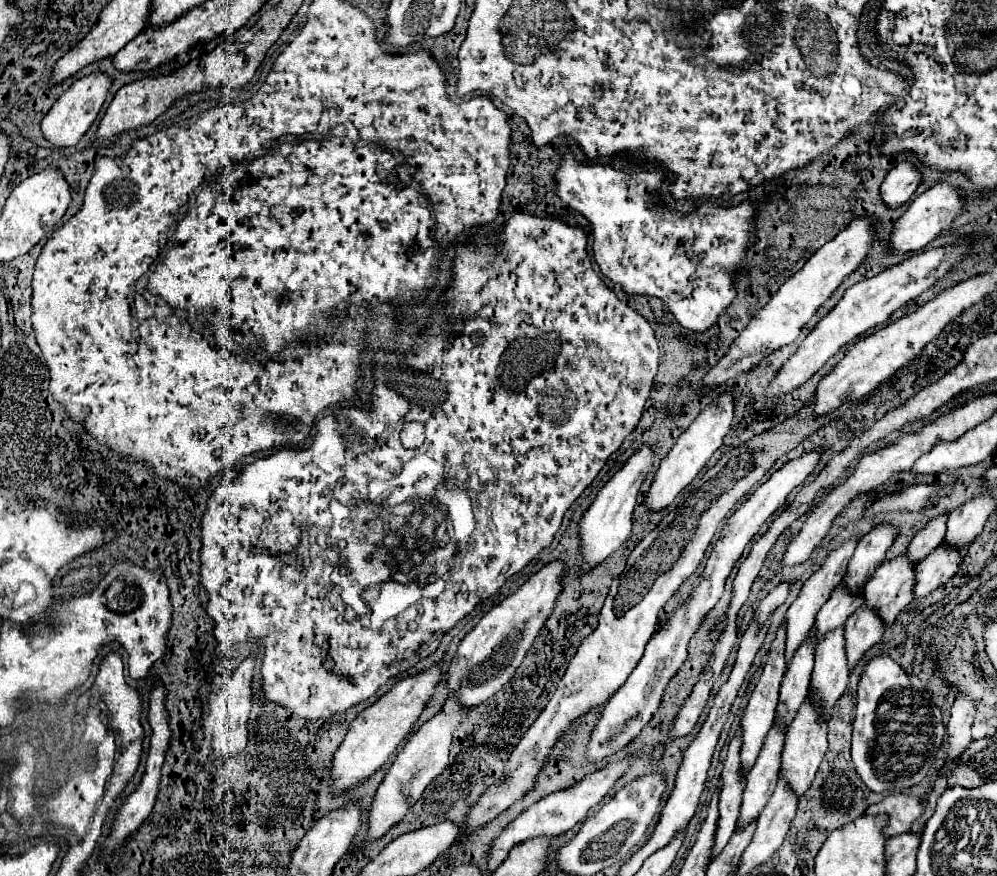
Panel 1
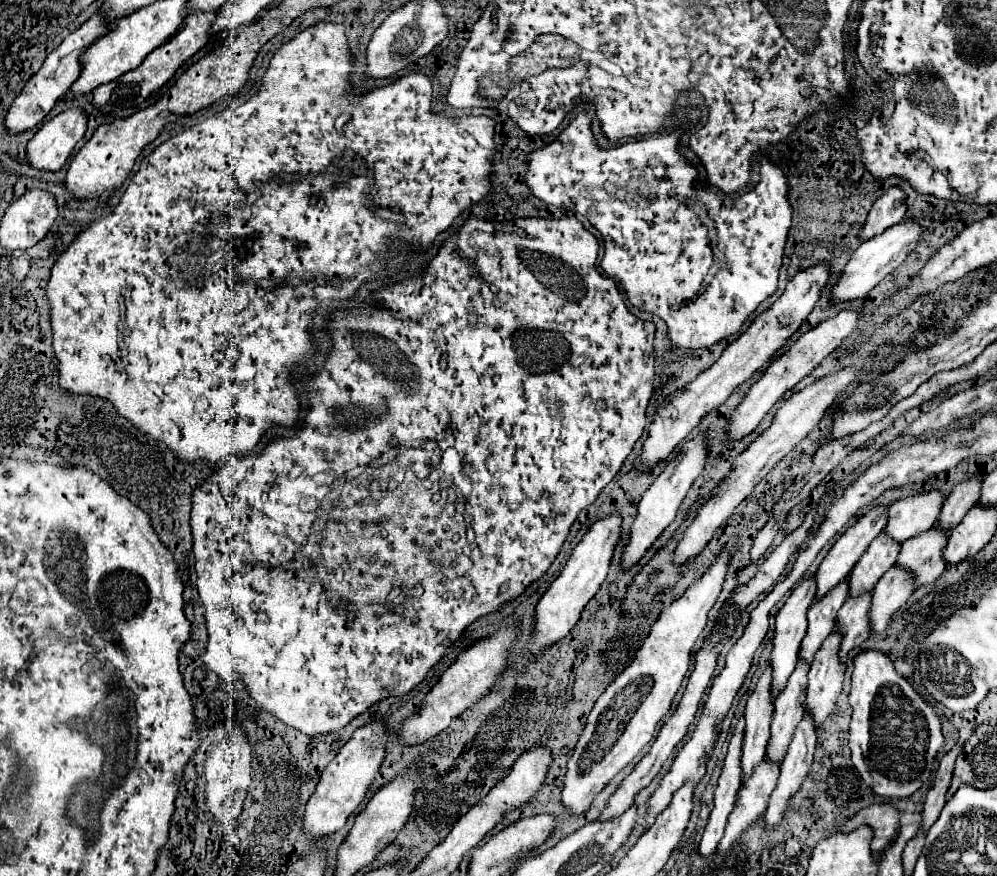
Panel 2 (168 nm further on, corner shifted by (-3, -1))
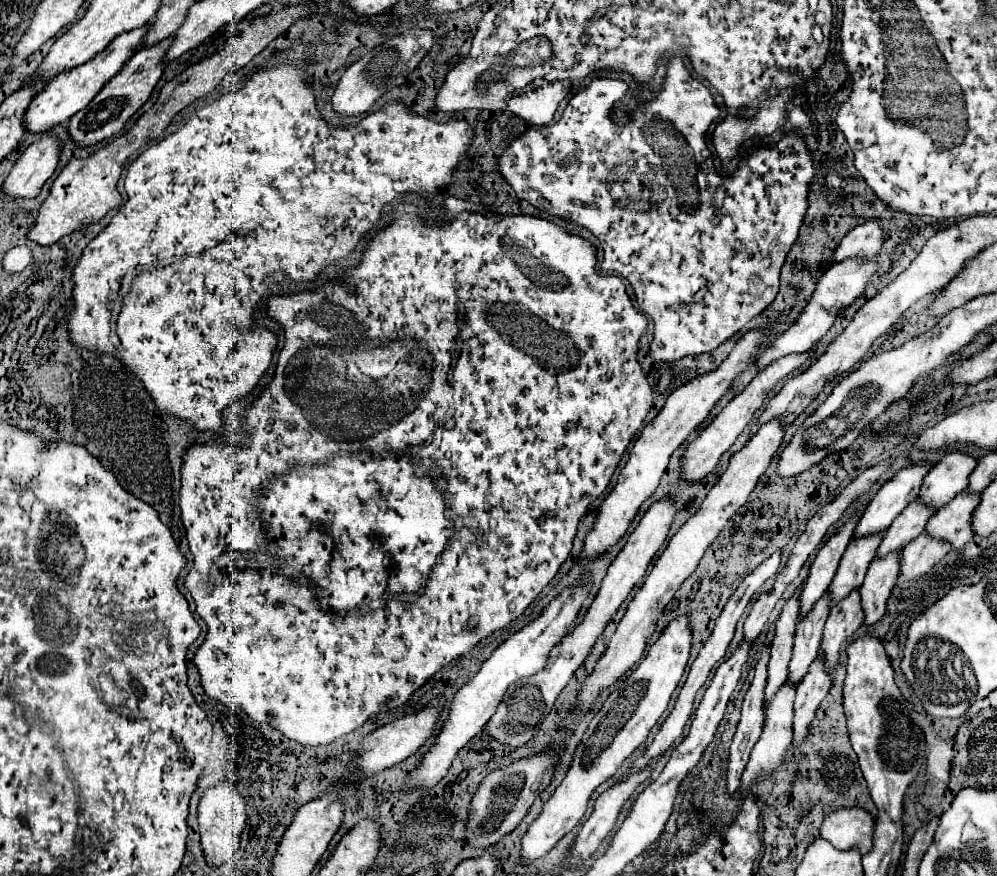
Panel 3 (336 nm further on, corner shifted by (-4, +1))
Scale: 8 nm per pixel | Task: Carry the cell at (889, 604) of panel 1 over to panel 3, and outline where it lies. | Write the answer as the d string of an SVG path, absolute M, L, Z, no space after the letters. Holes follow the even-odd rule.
M962 490L954 500L950 500L942 510L938 510L930 520L926 530L932 536L944 538L952 542L954 550L964 548L968 540L972 540L972 514L980 504L980 494L970 494Z

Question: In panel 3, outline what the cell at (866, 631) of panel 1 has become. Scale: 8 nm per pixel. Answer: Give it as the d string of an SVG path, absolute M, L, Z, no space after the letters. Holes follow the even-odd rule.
M922 532L918 538L914 538L904 550L902 550L902 562L900 562L900 578L898 584L906 580L916 580L922 574L926 574L934 564L938 564L948 552L952 550L952 544L940 538L930 536L928 532Z

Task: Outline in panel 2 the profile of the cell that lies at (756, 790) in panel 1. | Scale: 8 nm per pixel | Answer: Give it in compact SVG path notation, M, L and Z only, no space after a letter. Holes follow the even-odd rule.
M797 664L795 672L791 674L791 680L787 682L787 688L779 694L779 700L775 700L771 738L767 742L767 752L765 752L765 760L769 762L781 764L793 740L795 728L805 714L803 696L807 694L807 672L809 666Z

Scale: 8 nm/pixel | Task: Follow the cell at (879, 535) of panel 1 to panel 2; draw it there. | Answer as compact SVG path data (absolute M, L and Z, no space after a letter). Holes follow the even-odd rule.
M931 490L927 494L917 494L895 502L889 506L889 520L883 532L887 532L897 544L903 544L907 538L931 530L943 500L945 498L941 492Z

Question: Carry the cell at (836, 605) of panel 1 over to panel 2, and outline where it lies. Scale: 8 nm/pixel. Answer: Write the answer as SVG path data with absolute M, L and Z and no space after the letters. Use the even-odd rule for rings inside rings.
M879 534L849 574L849 598L857 598L865 592L871 592L879 578L895 564L897 554L899 544L895 540L889 540L887 534Z

